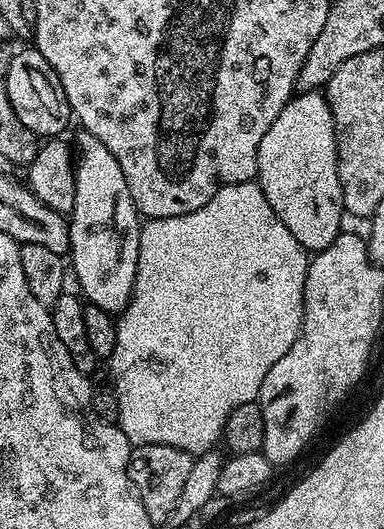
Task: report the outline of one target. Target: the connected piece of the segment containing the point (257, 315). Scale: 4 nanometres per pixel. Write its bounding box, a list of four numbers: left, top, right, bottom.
[108,181,307,457]

